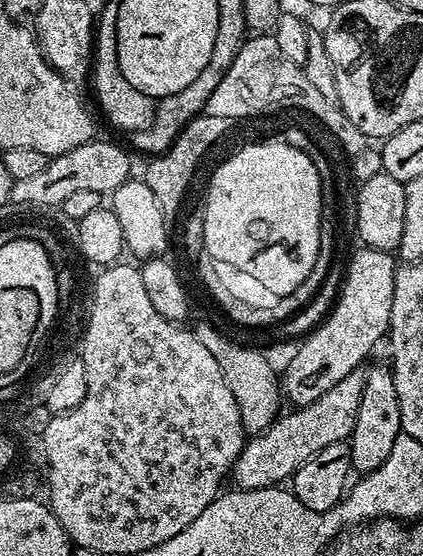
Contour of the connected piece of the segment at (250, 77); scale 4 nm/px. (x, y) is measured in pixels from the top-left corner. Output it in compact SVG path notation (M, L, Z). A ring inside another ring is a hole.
M274 35L266 37L248 36L241 49L237 52L237 57L234 59L232 66L225 72L221 83L213 91L213 95L209 97L205 110L206 116L262 118L264 115L275 115L280 111L285 111L281 109L293 109L289 111L298 111L300 114L315 117L320 125L336 137L337 142L341 145L348 158L356 157L363 149L368 148L369 138L343 114L343 110L338 105L328 103L313 88L313 83L309 83L309 79L305 79L300 66L289 63L289 59L285 59L285 55L282 53Z

